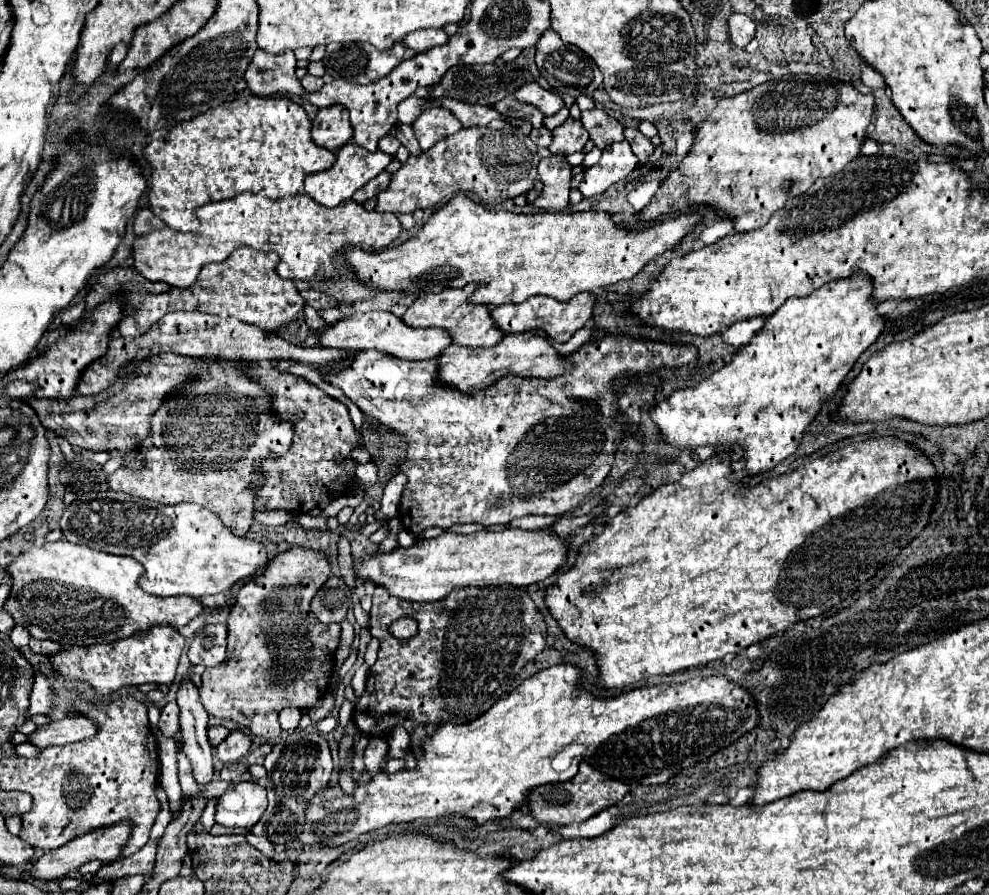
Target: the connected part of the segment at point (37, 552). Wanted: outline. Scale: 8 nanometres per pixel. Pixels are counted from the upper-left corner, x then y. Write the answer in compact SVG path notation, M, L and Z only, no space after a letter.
M66 539L18 555L8 565L8 573L14 583L4 609L36 639L72 645L110 643L156 625L180 629L204 611L204 605L188 595L170 599L146 595L138 585L144 567L136 559L94 551Z

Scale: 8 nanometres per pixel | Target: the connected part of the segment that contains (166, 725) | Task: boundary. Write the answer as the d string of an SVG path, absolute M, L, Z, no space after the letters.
M168 703L162 713L160 713L160 721L158 721L158 727L160 727L160 733L166 737L166 739L178 739L180 735L180 721L178 721L178 705L176 703Z

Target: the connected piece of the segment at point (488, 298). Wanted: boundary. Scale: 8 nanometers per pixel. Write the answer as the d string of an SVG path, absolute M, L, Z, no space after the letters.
M464 193L454 195L442 209L438 209L426 225L410 237L406 243L400 243L382 251L362 251L362 247L352 247L348 251L348 261L356 269L358 277L368 281L372 287L394 291L404 289L412 293L438 293L446 287L464 287L466 283L484 283L474 291L470 303L486 305L504 305L504 303L522 303L532 295L548 295L554 299L572 299L578 293L594 291L622 279L632 279L642 271L646 263L656 259L668 249L674 249L694 227L702 221L700 213L684 213L678 217L664 219L654 227L634 231L612 221L612 213L606 211L578 211L578 213L512 213L512 211L494 211L482 203L472 201Z

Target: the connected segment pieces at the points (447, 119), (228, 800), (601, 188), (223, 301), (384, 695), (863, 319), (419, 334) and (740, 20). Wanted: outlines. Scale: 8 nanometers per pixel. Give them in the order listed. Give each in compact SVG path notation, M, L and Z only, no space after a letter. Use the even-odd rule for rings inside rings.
M430 107L414 121L412 129L422 151L428 151L441 139L458 133L462 129L462 123L446 107Z
M254 781L232 783L216 805L216 823L252 829L266 809L266 791Z
M628 141L610 143L604 149L602 159L596 165L586 169L584 181L580 183L578 189L584 197L596 197L604 193L610 185L626 179L626 175L634 171L636 163L638 159Z
M240 247L226 261L208 263L206 267L202 267L202 273L198 275L194 287L188 289L172 287L166 293L148 295L144 305L134 315L128 315L120 321L118 329L122 337L138 339L146 335L146 331L158 319L174 311L202 311L220 317L236 317L242 323L250 323L266 331L276 331L280 327L286 327L302 315L306 301L304 297L300 297L296 289L290 287L290 281L278 277L276 273L278 261L280 259L274 253L264 253L252 247Z
M376 587L372 601L370 633L372 637L378 637L380 651L378 661L368 671L368 693L364 693L354 707L356 727L372 737L374 733L378 737L388 737L398 725L412 733L418 725L470 723L484 713L484 705L494 705L506 689L510 689L510 679L514 681L518 671L546 647L546 621L524 587L462 587L450 591L450 595L438 603L410 603L390 595L386 587ZM400 617L412 617L418 621L416 637L400 641L388 633L388 625Z
M856 271L854 275L846 277L846 279L836 279L832 283L826 283L824 287L820 287L818 291L814 291L812 295L808 297L790 297L774 315L770 315L762 327L762 331L758 335L752 337L752 341L748 345L744 345L720 371L712 373L710 377L702 379L700 383L696 383L694 387L684 387L684 389L678 389L674 391L668 399L664 399L662 403L658 403L654 409L650 409L650 417L652 421L658 425L658 429L662 431L664 439L672 445L678 445L680 449L682 447L690 447L690 449L696 449L698 445L722 445L724 449L730 449L732 445L740 445L744 449L744 459L746 459L746 467L748 467L748 473L758 473L758 471L768 471L772 467L776 467L782 459L790 457L798 445L802 443L802 435L806 431L806 427L816 419L816 415L820 413L820 409L824 407L824 403L832 401L844 381L844 377L848 375L848 371L854 367L854 363L858 361L858 357L880 337L882 333L882 327L884 327L884 321L882 315L876 311L878 307L878 301L872 297L874 293L874 285L870 281L870 275L864 275L862 271Z
M368 311L368 313L354 313L336 325L330 325L322 337L320 345L324 347L336 347L344 351L356 351L356 349L376 349L388 355L394 355L398 359L408 361L424 361L424 359L436 359L448 345L452 345L452 337L442 327L410 327L400 317L396 317L390 311Z
M732 13L728 17L728 29L730 29L730 37L732 43L736 47L744 47L752 41L752 37L756 35L756 21L750 19L748 15L742 13Z

